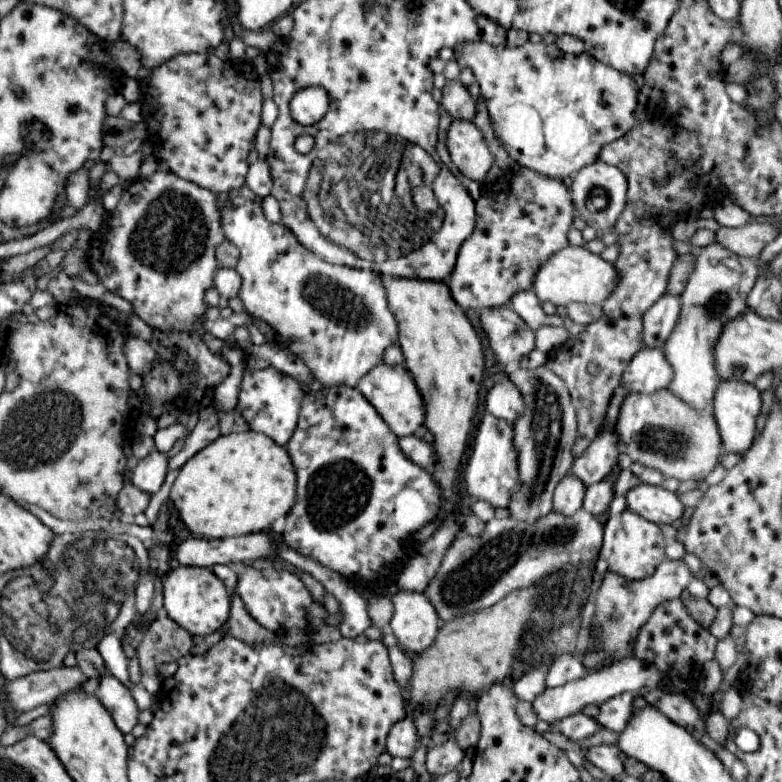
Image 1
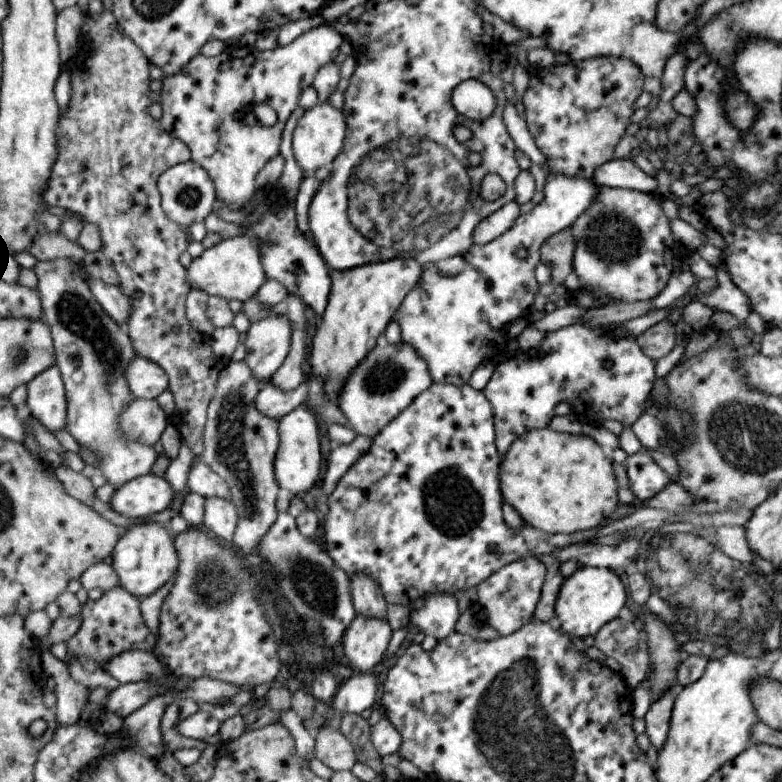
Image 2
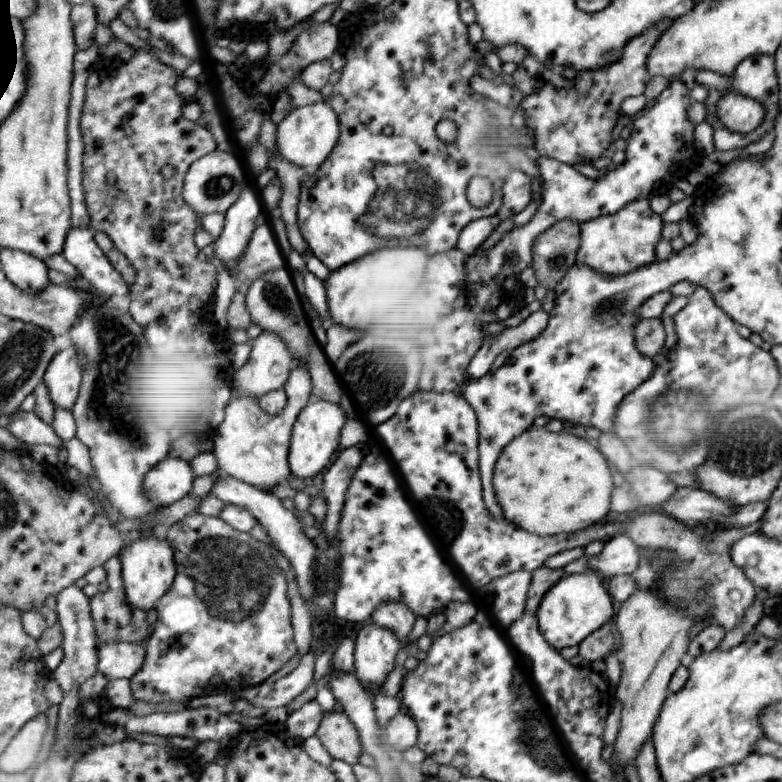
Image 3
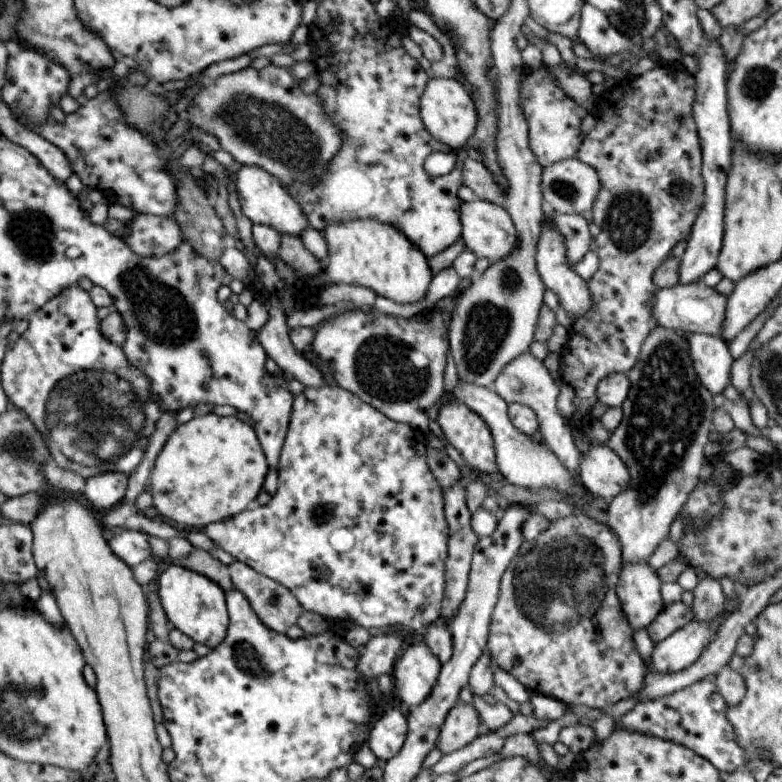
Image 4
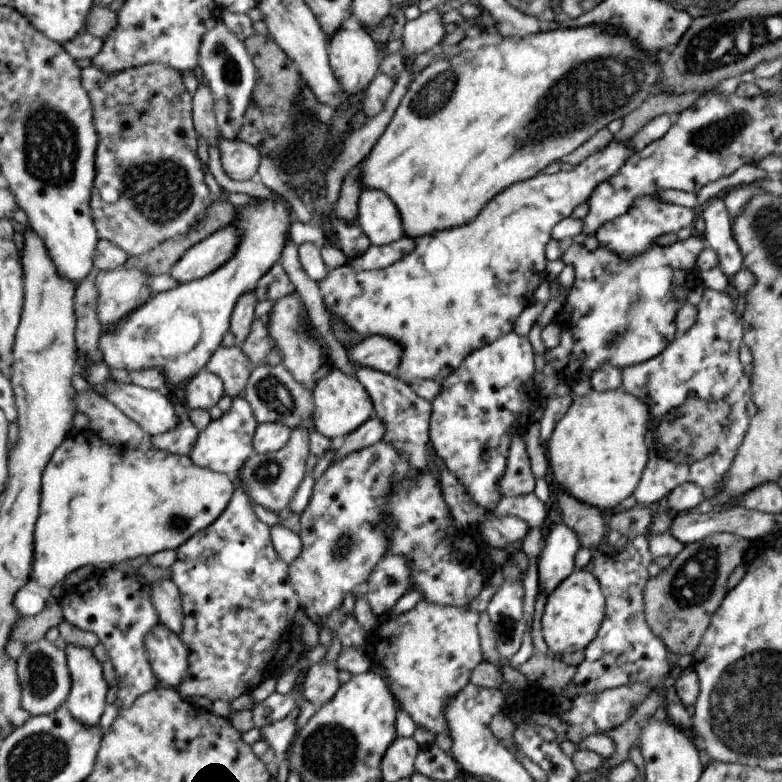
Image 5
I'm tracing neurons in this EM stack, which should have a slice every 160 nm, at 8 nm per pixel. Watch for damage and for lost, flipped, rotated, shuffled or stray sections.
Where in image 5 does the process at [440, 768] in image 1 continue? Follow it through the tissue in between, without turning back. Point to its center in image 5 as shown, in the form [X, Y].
[321, 682]

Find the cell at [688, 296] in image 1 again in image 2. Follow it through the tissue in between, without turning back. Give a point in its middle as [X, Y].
[91, 350]

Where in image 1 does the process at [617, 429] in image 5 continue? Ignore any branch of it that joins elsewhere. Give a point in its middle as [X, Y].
[237, 486]

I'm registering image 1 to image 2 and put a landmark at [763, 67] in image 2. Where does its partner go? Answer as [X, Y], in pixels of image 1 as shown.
[18, 67]

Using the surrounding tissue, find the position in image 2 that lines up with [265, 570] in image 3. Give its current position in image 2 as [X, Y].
[256, 575]

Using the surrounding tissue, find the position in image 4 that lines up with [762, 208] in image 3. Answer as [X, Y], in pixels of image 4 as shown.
[14, 205]

